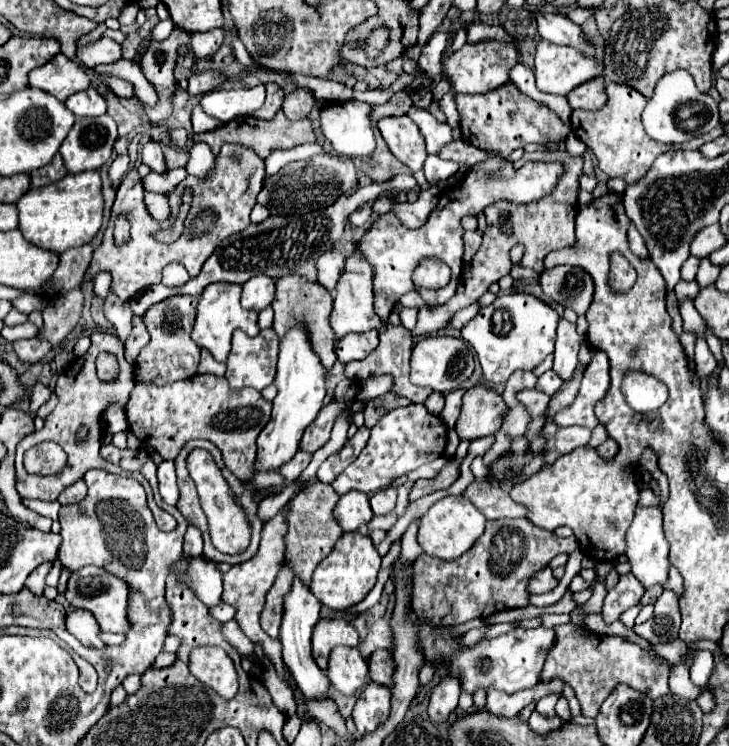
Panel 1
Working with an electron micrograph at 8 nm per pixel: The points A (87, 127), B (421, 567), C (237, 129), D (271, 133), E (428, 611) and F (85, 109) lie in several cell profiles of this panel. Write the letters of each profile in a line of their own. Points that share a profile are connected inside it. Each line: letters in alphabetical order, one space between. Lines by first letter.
A
B E
C D
F

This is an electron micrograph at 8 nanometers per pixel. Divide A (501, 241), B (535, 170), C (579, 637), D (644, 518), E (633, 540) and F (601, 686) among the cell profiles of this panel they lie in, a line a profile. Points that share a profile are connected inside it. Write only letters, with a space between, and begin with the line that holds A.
A
B
C F
D E

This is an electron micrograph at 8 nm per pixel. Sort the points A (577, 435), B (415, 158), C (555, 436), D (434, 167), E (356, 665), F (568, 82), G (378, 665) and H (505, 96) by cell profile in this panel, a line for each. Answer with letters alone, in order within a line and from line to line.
A C
B
D
E
F
G
H

